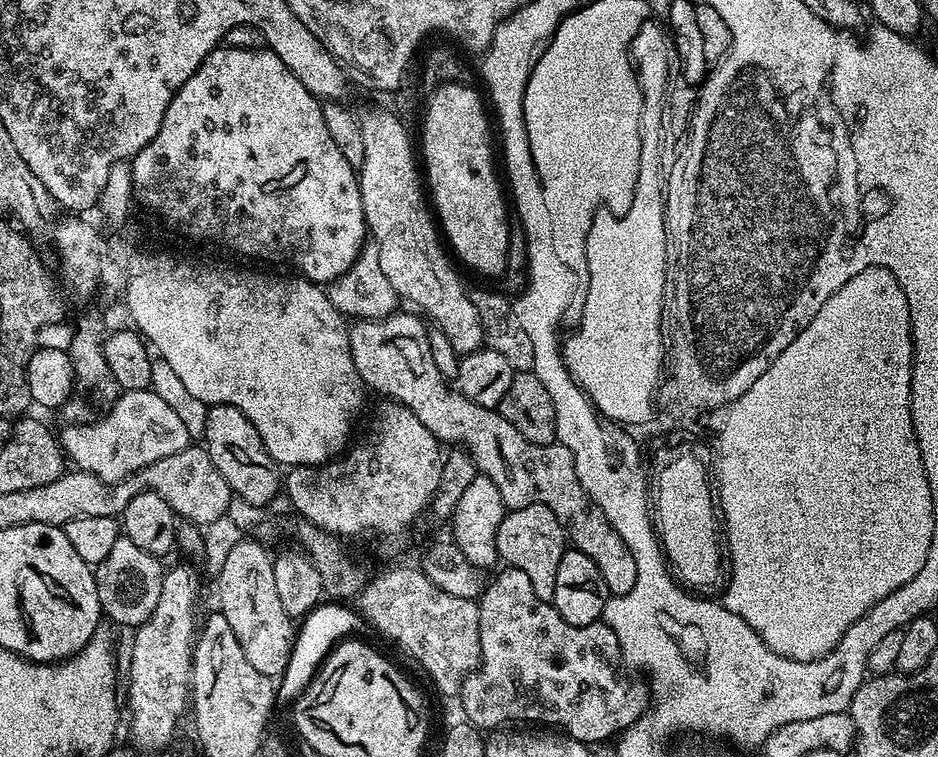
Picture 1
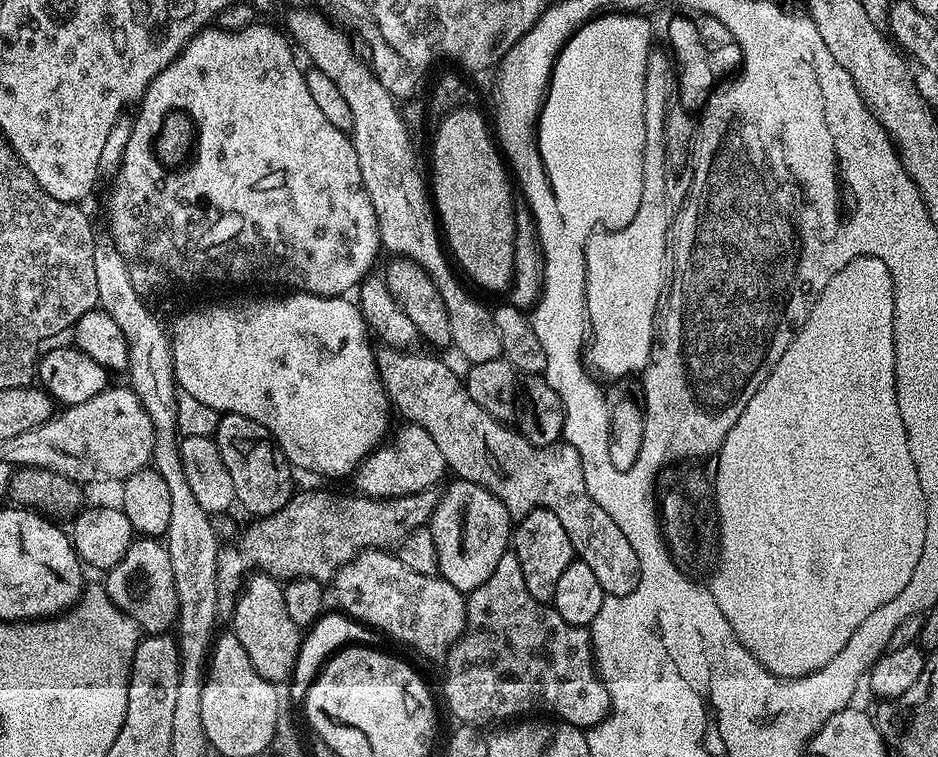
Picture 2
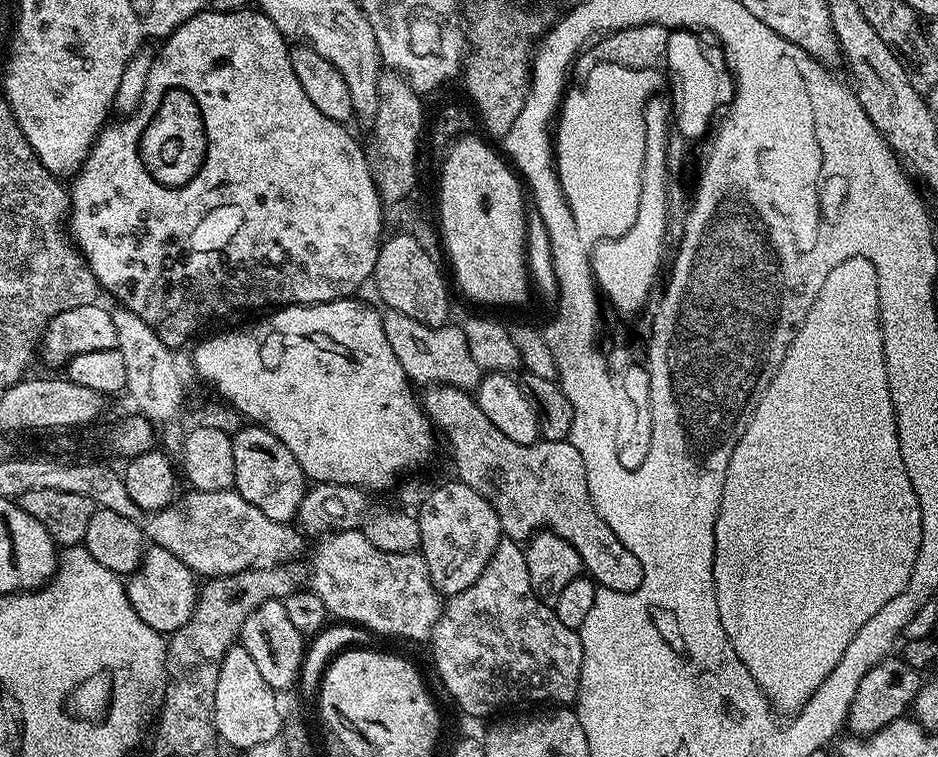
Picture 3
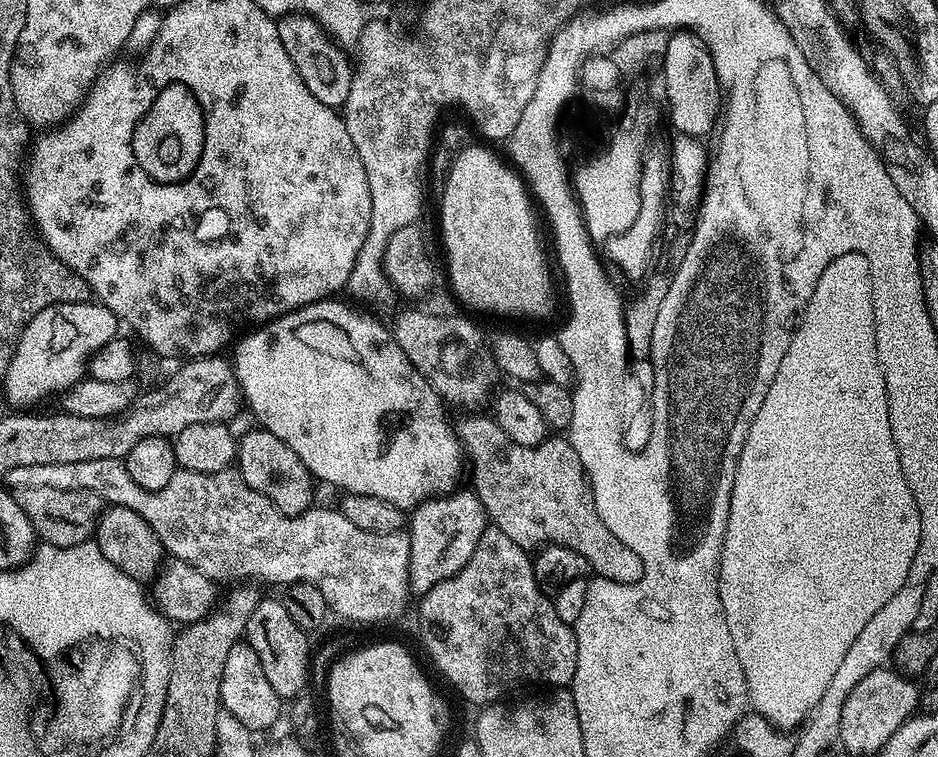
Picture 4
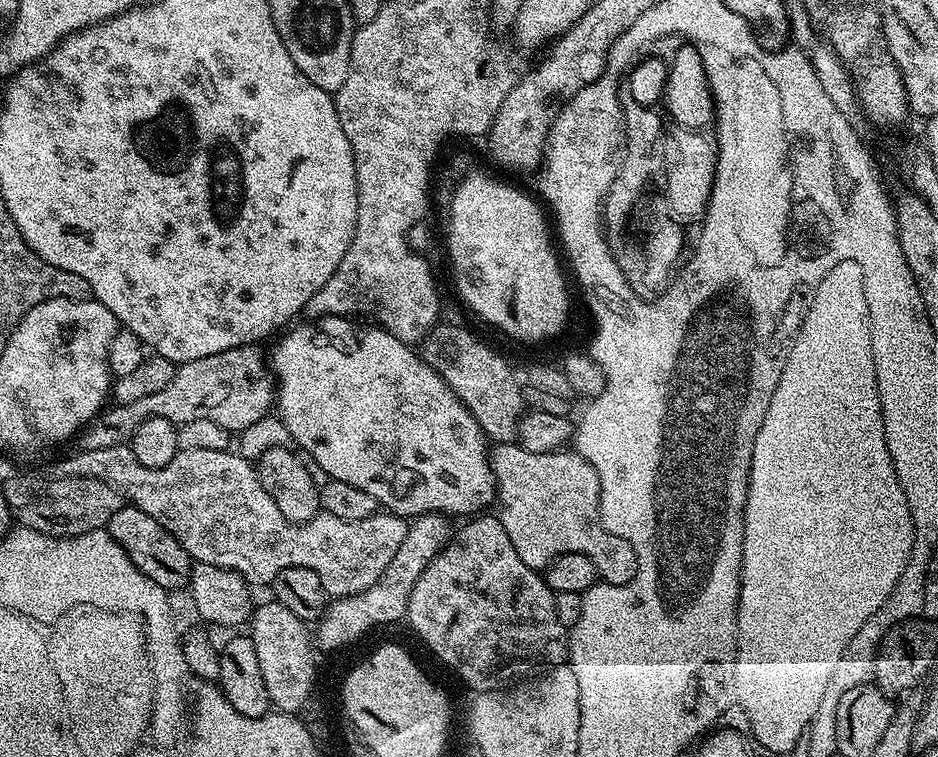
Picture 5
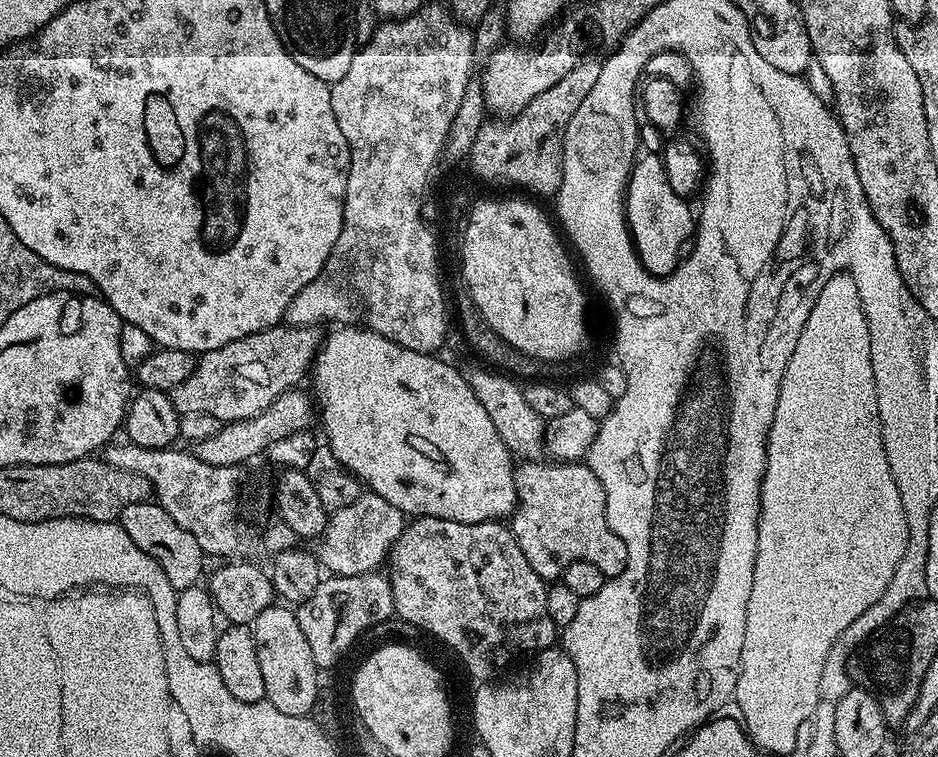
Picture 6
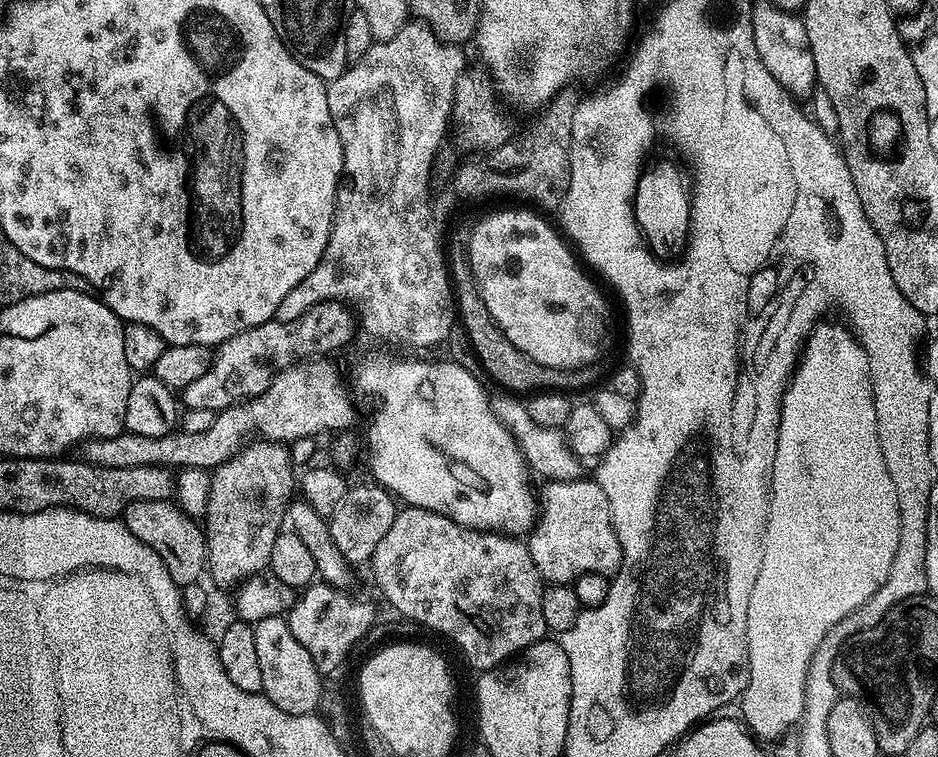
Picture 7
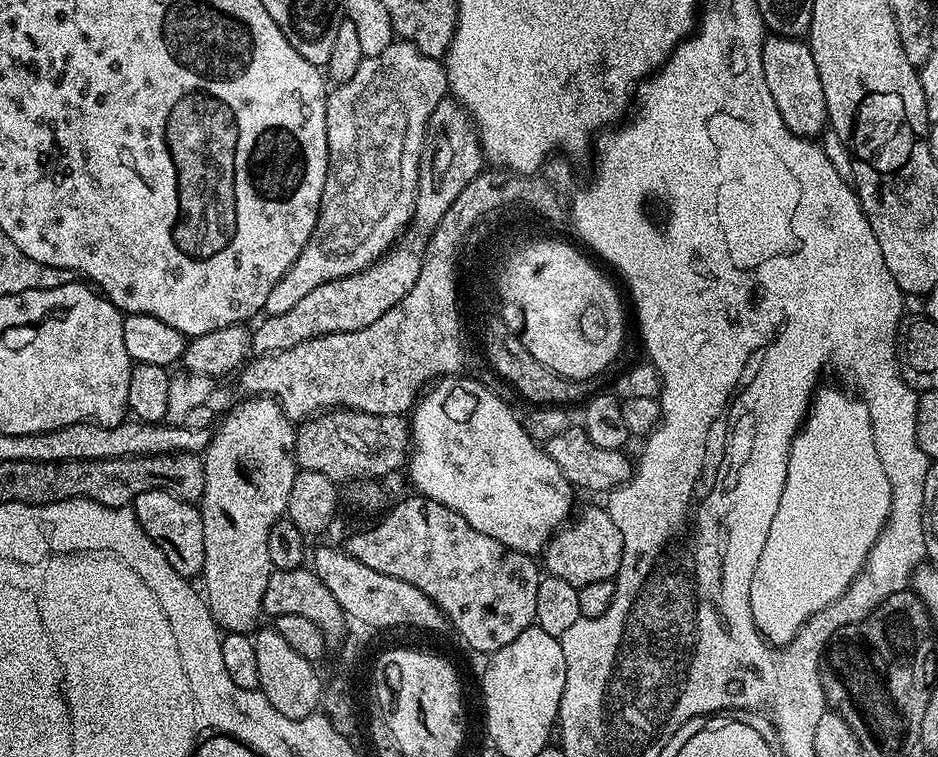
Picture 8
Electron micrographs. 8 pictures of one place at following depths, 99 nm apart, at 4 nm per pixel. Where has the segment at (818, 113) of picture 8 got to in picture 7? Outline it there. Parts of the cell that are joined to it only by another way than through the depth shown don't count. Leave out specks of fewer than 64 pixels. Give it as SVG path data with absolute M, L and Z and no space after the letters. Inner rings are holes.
M765 6L761 12L759 9L758 18L753 19L752 29L758 58L762 58L762 66L770 70L774 82L778 82L778 86L785 88L793 98L811 97L817 87L816 71L803 19L799 15L782 12L779 8Z

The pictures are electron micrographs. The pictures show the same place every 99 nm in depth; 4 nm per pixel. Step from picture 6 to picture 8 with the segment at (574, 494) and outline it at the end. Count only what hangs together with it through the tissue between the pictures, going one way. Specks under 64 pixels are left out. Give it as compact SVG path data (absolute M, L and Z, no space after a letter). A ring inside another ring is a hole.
M607 507L584 508L579 512L580 509L563 528L552 534L542 553L547 575L563 578L578 589L590 586L590 582L615 578L622 562L622 530L614 526L614 518L610 518Z

